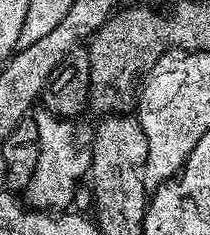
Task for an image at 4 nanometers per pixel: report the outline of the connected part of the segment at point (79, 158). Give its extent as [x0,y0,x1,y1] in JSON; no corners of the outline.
[23,110,93,214]

